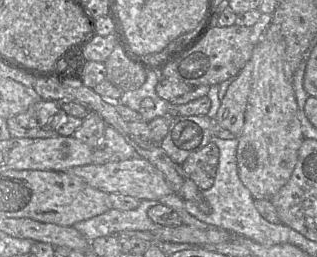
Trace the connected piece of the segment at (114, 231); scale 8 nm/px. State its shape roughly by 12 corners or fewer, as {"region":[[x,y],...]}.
{"region":[[141,200],[136,209],[110,208],[74,224],[89,241],[122,231],[162,227],[147,212],[159,203]]}

